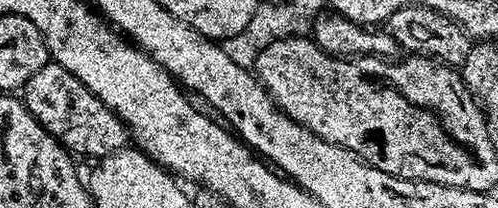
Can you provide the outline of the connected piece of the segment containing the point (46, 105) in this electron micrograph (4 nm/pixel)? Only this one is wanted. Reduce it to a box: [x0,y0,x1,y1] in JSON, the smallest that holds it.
[24,62,128,161]

